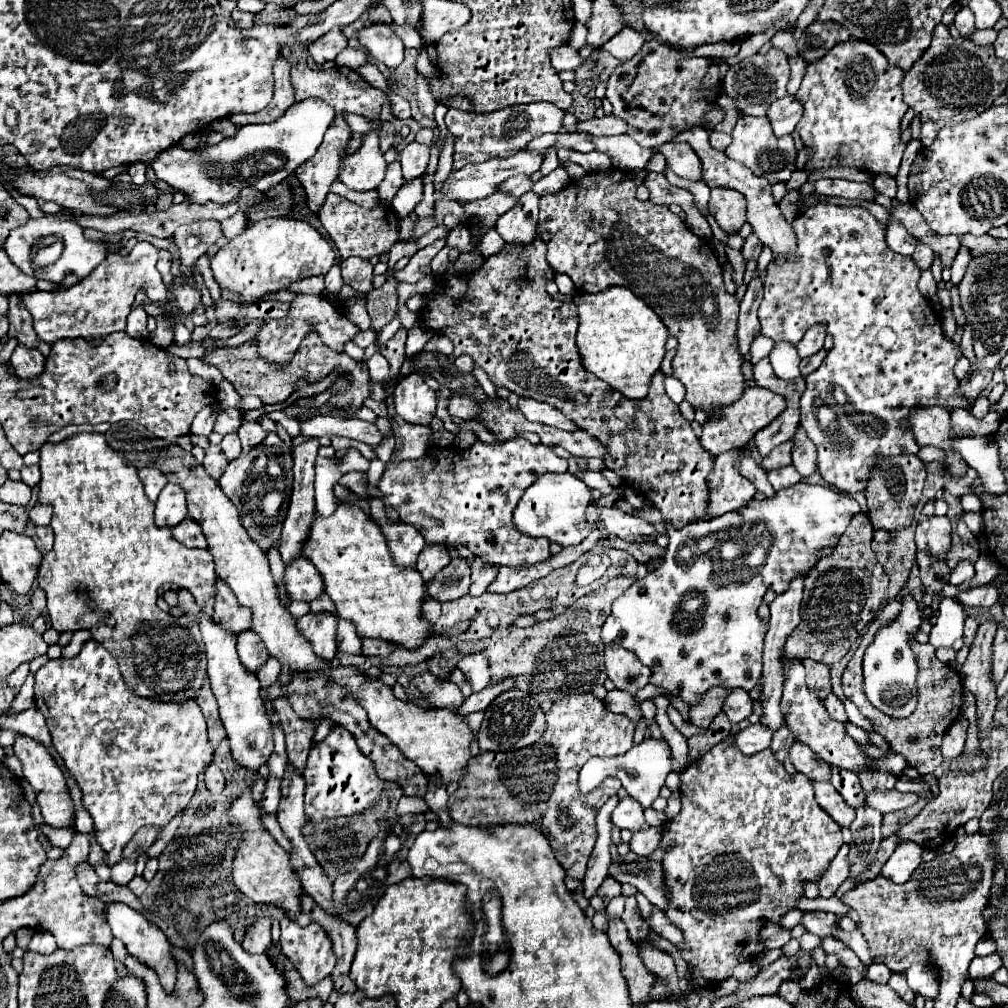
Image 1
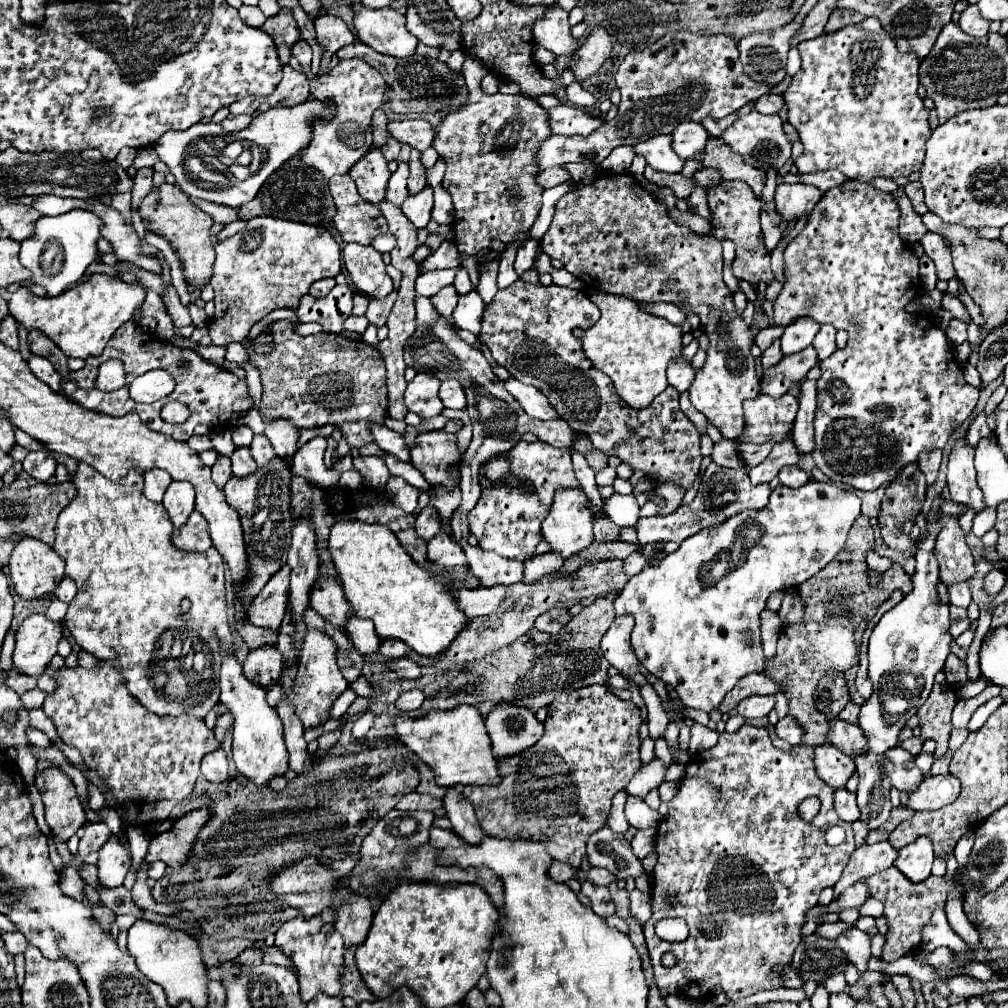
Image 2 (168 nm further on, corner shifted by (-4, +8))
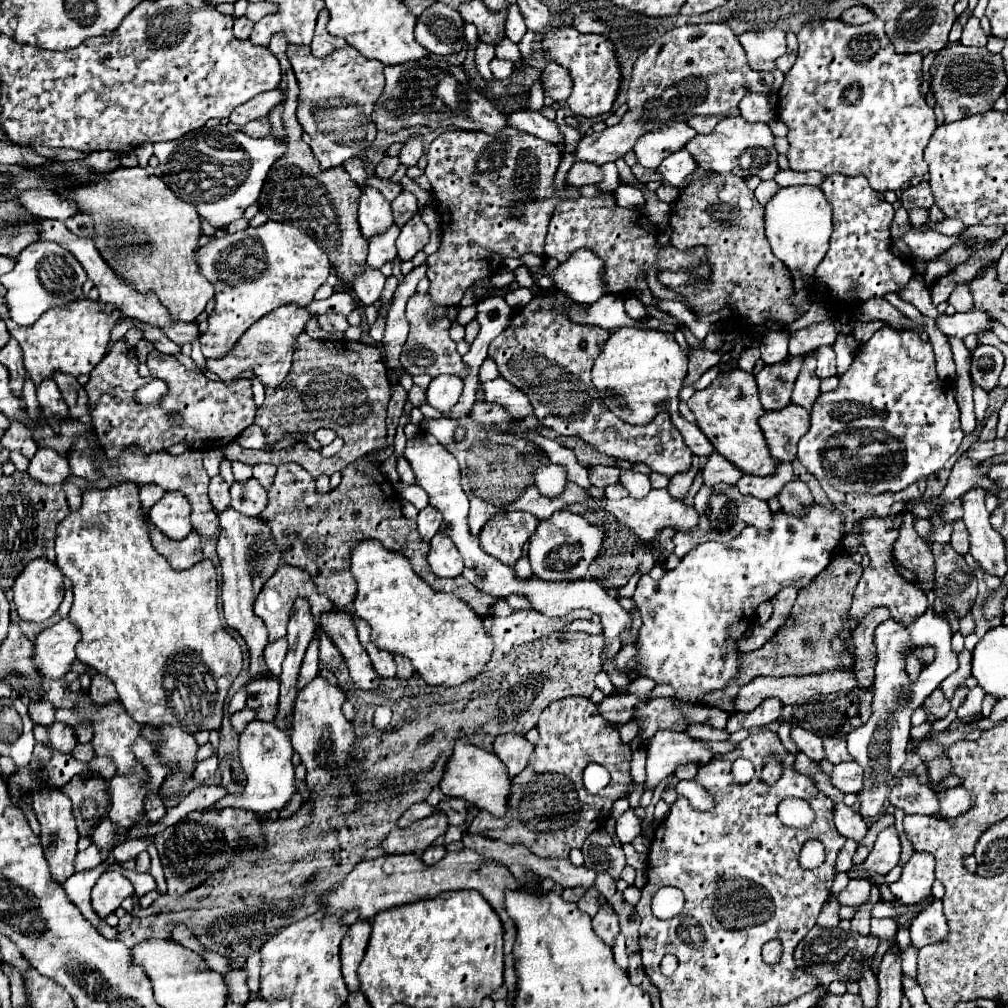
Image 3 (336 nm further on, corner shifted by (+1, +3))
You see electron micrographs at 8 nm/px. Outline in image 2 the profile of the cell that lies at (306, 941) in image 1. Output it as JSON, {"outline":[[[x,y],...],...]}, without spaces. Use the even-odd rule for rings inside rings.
{"outline":[[[297,915],[295,919],[283,923],[275,933],[275,945],[283,949],[283,953],[291,959],[295,967],[295,975],[299,979],[303,1001],[311,1001],[317,993],[339,995],[339,973],[343,969],[343,939],[335,931],[333,923],[323,923],[319,915],[311,919],[303,919]]]}

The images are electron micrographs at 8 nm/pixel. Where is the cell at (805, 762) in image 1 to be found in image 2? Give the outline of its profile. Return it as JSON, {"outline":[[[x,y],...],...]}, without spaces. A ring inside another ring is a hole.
{"outline":[[[833,745],[815,747],[813,763],[817,775],[833,789],[845,787],[847,779],[855,773],[855,763],[851,763],[851,759],[845,753],[837,751]]]}

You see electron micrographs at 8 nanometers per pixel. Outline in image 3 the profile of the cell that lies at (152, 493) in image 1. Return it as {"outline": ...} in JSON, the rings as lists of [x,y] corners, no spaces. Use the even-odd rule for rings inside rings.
{"outline":[[[146,484],[140,488],[140,502],[142,502],[142,508],[152,508],[160,498],[164,496],[164,490],[158,488],[156,484]]]}

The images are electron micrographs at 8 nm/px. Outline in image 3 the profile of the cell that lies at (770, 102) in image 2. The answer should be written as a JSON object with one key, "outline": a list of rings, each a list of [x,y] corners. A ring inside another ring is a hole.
{"outline":[[[750,94],[742,98],[742,104],[738,104],[742,118],[748,122],[770,122],[774,118],[774,112],[768,106],[766,96],[762,94]]]}

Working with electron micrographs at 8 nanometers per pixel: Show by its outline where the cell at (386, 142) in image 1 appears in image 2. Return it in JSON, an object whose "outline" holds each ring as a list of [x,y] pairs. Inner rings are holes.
{"outline":[[[389,137],[389,139],[387,139],[387,143],[381,147],[381,151],[383,151],[383,155],[385,155],[385,159],[387,159],[387,161],[397,159],[397,155],[399,155],[399,141],[397,141],[397,139],[393,139],[393,137]]]}

